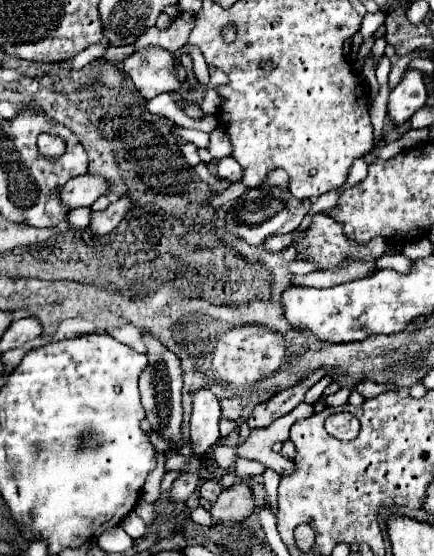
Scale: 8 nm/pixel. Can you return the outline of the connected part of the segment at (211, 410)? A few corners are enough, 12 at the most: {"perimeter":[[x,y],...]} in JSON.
{"perimeter":[[209,388],[193,394],[191,446],[207,456],[219,440],[221,406]]}

